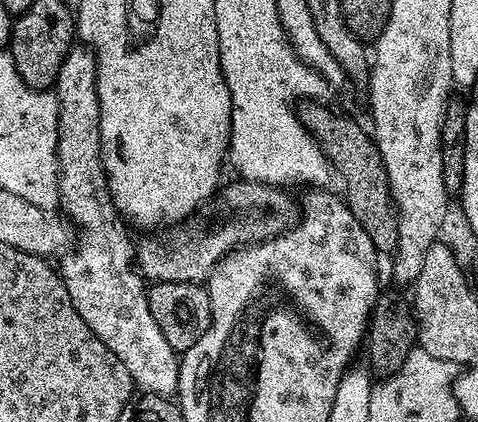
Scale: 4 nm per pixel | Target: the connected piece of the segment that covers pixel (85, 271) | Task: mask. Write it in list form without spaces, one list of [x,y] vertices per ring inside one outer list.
[[[74,46],[63,58],[55,85],[57,97],[57,185],[59,186],[59,208],[76,229],[75,243],[60,257],[59,275],[67,286],[67,294],[83,322],[93,334],[127,366],[134,385],[141,392],[154,392],[156,396],[172,397],[179,382],[179,353],[163,338],[159,322],[151,314],[147,281],[135,267],[135,252],[129,248],[129,232],[126,221],[117,211],[111,194],[109,180],[101,161],[101,115],[97,93],[97,55],[92,48]]]

